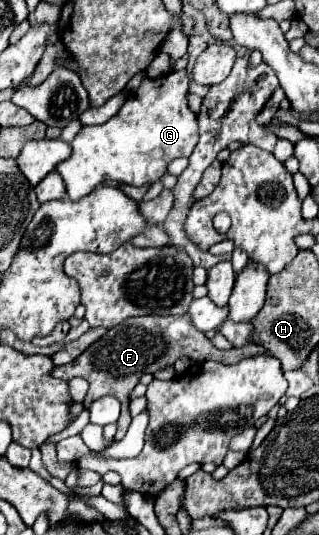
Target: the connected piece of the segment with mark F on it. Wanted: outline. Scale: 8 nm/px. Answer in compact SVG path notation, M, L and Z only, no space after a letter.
M146 315L146 317L130 317L126 321L122 321L118 327L112 327L106 331L106 335L102 335L102 339L98 339L96 343L92 343L78 359L74 359L72 363L60 365L52 369L52 375L58 379L74 379L74 377L82 377L90 383L88 395L84 399L84 405L88 405L94 399L100 399L104 395L112 395L122 403L122 413L118 419L118 431L116 431L116 439L122 439L128 431L130 425L130 413L128 413L128 393L138 385L140 377L144 373L156 373L162 367L174 365L174 361L182 355L188 357L196 357L198 361L220 361L224 365L234 365L246 357L254 357L254 355L262 355L266 353L264 347L248 343L246 347L236 347L230 351L220 351L212 345L212 341L198 331L192 323L188 315L170 315L170 317L160 317L160 315Z

